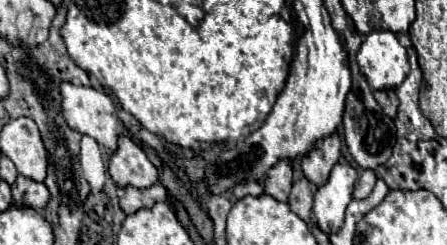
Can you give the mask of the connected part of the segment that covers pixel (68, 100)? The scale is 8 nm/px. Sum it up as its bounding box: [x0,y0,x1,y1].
[61,83,123,151]

